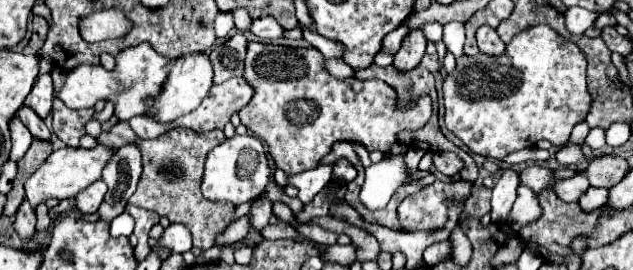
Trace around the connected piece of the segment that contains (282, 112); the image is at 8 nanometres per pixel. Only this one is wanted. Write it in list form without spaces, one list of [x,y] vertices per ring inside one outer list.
[[[249,43],[247,47],[247,59],[245,59],[245,73],[243,77],[251,83],[255,89],[255,95],[251,101],[239,111],[241,123],[253,131],[255,137],[267,143],[269,155],[275,159],[275,163],[285,171],[285,175],[301,173],[307,169],[313,169],[319,165],[319,159],[325,157],[335,141],[357,141],[365,145],[369,151],[383,151],[389,153],[389,149],[397,143],[397,133],[405,129],[421,129],[433,115],[431,97],[423,95],[417,105],[405,111],[397,111],[395,107],[395,91],[379,81],[359,81],[355,77],[351,79],[337,79],[325,69],[325,57],[315,47],[307,49],[291,49],[287,51],[269,47],[263,43]]]

